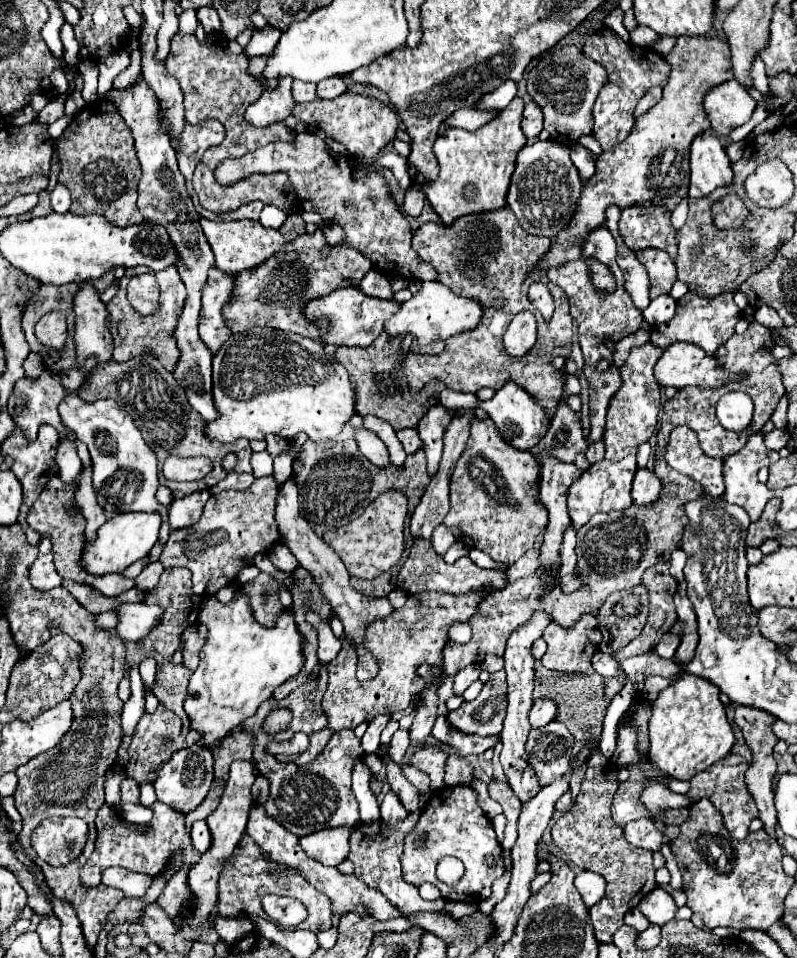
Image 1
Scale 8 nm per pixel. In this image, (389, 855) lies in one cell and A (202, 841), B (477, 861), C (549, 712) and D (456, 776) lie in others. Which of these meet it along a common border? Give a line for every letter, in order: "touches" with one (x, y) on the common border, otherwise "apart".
A: apart
B: touches (403, 854)
C: apart
D: apart

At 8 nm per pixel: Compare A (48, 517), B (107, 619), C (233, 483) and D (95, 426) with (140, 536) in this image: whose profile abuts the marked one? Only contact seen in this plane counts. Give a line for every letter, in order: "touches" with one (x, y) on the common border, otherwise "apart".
A: touches (80, 558)
B: apart
C: apart
D: touches (145, 512)

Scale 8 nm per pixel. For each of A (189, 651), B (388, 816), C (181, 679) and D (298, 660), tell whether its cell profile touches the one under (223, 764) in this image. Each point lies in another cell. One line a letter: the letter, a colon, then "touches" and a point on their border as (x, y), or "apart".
A: apart
B: apart
C: apart
D: touches (224, 737)

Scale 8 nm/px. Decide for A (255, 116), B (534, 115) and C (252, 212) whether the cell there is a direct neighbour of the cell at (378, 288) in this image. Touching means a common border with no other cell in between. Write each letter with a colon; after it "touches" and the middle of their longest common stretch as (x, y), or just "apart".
A: apart
B: apart
C: apart

